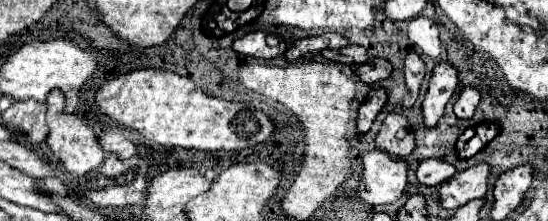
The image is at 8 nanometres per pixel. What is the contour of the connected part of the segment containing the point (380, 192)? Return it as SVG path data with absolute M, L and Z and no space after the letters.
M378 149L370 151L370 153L364 153L362 155L362 175L360 175L360 181L362 185L358 185L358 195L370 203L370 205L384 205L384 203L394 203L396 199L400 199L408 187L408 181L406 181L406 169L408 169L408 163L402 161L402 159L396 159L388 153L382 153Z

